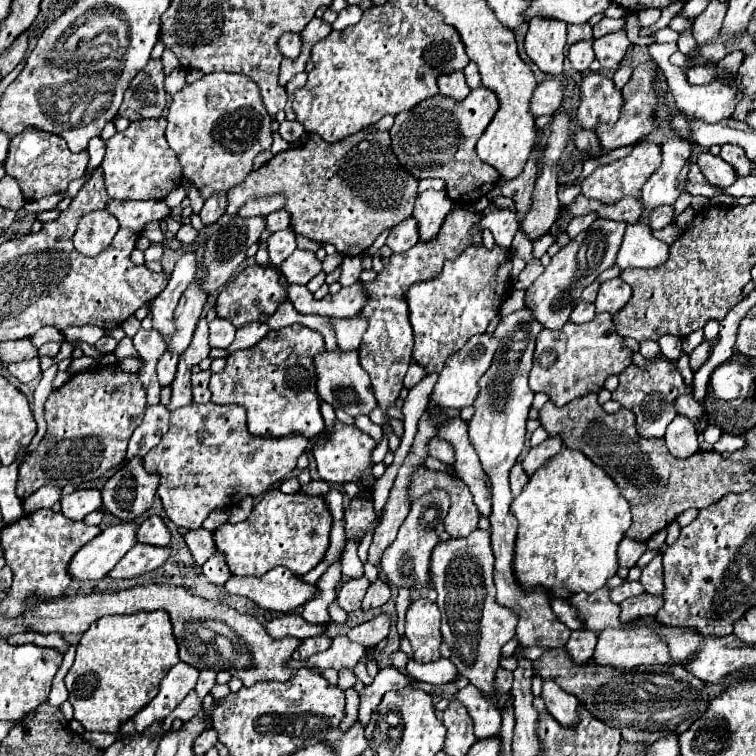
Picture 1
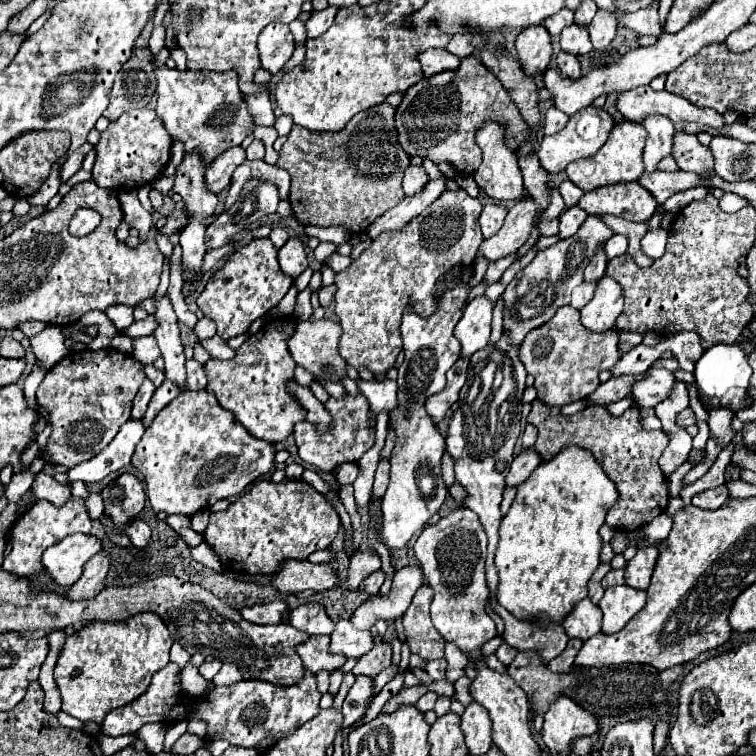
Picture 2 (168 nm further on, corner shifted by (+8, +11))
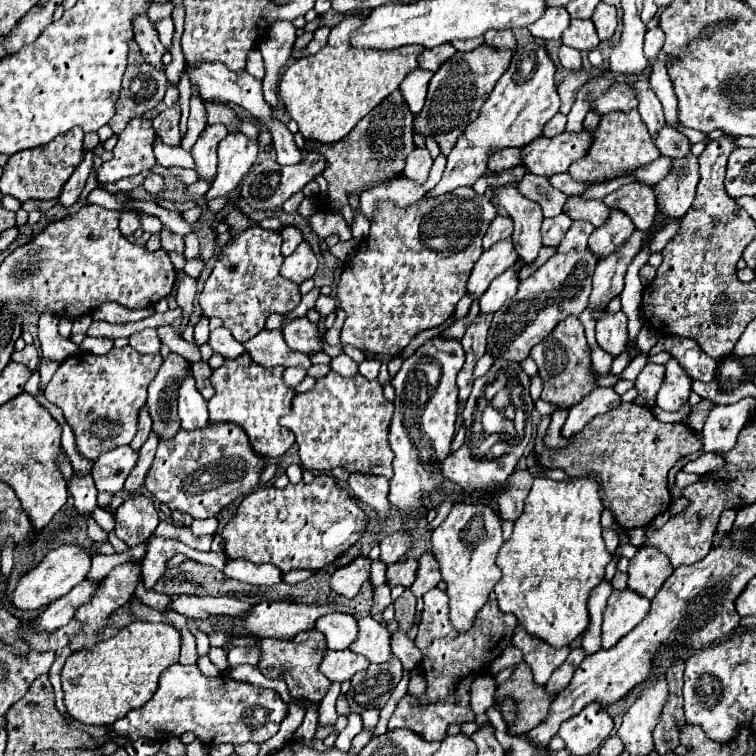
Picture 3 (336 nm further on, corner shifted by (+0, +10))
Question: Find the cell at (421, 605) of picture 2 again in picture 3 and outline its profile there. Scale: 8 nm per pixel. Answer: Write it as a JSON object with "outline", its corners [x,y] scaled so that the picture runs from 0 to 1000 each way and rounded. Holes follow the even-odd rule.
{"outline":[[[570,779],[562,784],[560,790],[562,795],[562,806],[560,806],[560,819],[554,824],[554,837],[549,843],[549,853],[557,858],[560,872],[557,872],[557,885],[565,901],[565,911],[557,922],[546,922],[546,919],[533,919],[525,930],[522,943],[515,951],[512,967],[522,967],[522,964],[544,964],[546,970],[557,972],[562,980],[586,980],[591,972],[594,959],[610,959],[618,954],[628,951],[628,943],[620,935],[620,925],[623,925],[623,903],[628,896],[644,885],[671,856],[679,856],[679,837],[684,829],[684,819],[673,811],[663,811],[657,806],[655,795],[644,795],[639,800],[639,806],[634,806],[631,816],[628,816],[628,827],[620,837],[604,837],[604,832],[599,832],[597,821],[594,821],[594,790],[589,782],[583,779]]]}

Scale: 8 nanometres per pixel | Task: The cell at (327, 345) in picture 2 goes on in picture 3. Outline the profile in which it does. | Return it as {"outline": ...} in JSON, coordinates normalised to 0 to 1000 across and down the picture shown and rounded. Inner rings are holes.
{"outline":[[[396,419],[396,422],[377,427],[374,446],[385,462],[393,462],[398,467],[411,470],[417,464],[425,464],[425,448],[419,443],[419,430],[411,427],[406,419]]]}

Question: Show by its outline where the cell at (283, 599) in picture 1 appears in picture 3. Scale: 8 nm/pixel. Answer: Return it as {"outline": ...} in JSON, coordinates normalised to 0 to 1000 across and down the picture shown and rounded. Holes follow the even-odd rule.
{"outline":[[[472,737],[459,750],[451,750],[438,763],[438,779],[459,792],[467,792],[475,784],[475,776],[488,769],[491,761],[491,739]]]}

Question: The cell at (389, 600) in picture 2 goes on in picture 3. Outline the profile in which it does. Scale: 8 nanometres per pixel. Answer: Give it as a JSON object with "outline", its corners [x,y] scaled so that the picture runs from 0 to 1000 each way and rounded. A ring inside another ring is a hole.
{"outline":[[[562,729],[554,739],[554,755],[552,755],[552,769],[544,774],[544,782],[549,784],[549,790],[560,790],[567,779],[578,776],[578,771],[583,769],[583,755],[578,747],[578,739],[573,737],[570,729]]]}

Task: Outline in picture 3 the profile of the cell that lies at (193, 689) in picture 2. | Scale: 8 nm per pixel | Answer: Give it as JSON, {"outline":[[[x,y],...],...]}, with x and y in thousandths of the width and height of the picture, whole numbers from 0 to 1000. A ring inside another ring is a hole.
{"outline":[[[247,821],[247,828],[259,844],[261,865],[263,869],[274,866],[279,857],[276,843],[265,835],[255,821]]]}

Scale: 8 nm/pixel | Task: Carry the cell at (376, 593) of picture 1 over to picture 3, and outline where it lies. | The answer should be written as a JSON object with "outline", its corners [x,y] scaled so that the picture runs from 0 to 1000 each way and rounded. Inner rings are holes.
{"outline":[[[538,739],[538,742],[525,742],[512,750],[512,771],[515,776],[533,774],[541,776],[546,774],[552,763],[552,739]]]}

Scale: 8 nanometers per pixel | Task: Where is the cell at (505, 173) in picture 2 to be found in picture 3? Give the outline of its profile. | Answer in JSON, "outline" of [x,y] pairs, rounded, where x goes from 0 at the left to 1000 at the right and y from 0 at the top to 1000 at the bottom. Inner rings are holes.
{"outline":[[[681,242],[657,247],[655,255],[657,255],[663,274],[679,290],[681,306],[676,311],[676,319],[679,319],[689,345],[702,351],[710,343],[713,329],[718,327],[718,321],[716,321],[716,295],[718,295],[716,274],[713,274],[713,269],[694,263],[684,253]]]}

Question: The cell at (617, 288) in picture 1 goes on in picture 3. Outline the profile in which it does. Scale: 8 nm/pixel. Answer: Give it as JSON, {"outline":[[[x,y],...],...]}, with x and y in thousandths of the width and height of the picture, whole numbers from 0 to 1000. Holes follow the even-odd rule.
{"outline":[[[824,411],[790,422],[790,454],[808,472],[816,472],[829,459],[829,417]]]}

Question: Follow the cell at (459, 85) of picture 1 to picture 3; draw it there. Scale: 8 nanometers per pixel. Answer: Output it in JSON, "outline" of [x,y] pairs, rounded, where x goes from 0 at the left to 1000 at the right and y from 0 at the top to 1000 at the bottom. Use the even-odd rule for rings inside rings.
{"outline":[[[594,57],[594,60],[583,60],[578,65],[560,65],[560,70],[552,75],[552,83],[557,91],[578,94],[583,89],[583,83],[589,83],[599,73],[602,73],[602,65]]]}

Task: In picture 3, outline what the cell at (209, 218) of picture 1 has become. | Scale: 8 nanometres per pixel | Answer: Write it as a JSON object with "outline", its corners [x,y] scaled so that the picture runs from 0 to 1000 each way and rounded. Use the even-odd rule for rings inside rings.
{"outline":[[[303,176],[290,189],[290,218],[287,218],[287,234],[279,242],[279,250],[274,253],[271,263],[303,258],[319,237],[327,231],[332,218],[337,216],[343,202],[340,187],[329,184],[321,176]]]}

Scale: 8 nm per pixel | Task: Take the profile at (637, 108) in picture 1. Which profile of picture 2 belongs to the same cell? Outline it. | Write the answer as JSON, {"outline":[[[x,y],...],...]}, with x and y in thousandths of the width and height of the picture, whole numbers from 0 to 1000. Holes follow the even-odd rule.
{"outline":[[[787,140],[771,143],[769,148],[755,153],[753,164],[742,175],[718,183],[713,204],[710,204],[716,212],[716,220],[724,228],[742,228],[750,222],[753,214],[784,206],[803,188],[803,180],[808,172],[811,172],[811,153],[806,148],[800,148],[798,143],[787,143]]]}

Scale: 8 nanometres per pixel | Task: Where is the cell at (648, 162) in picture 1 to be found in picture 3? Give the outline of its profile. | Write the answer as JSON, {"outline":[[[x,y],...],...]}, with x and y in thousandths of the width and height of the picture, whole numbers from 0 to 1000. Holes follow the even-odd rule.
{"outline":[[[843,147],[837,149],[800,149],[792,157],[790,171],[784,173],[784,189],[776,197],[774,208],[769,213],[761,213],[753,221],[753,231],[763,239],[795,239],[795,237],[811,237],[821,234],[829,226],[840,226],[848,218],[864,216],[874,202],[866,197],[864,181],[853,171],[853,163],[848,163],[848,155]]]}

